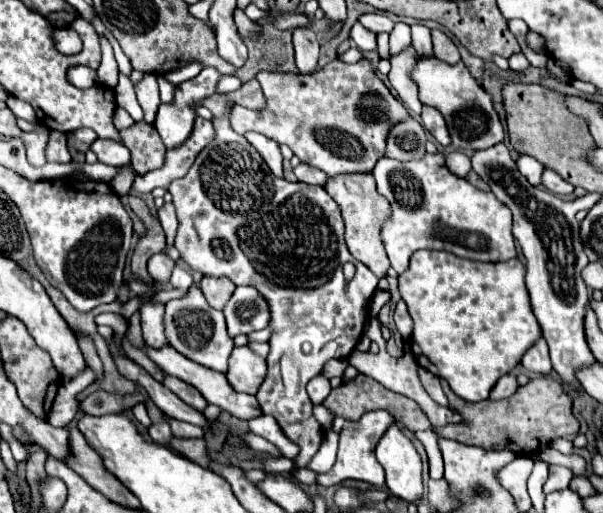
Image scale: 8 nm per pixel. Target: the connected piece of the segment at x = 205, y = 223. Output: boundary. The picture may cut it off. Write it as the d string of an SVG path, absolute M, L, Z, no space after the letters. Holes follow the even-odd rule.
M233 103L227 105L227 113L223 117L211 119L215 127L213 141L197 155L185 177L169 185L179 217L175 247L191 269L201 271L203 275L229 277L235 285L251 285L267 299L271 309L269 327L273 329L269 339L271 351L267 357L269 371L255 397L263 413L273 415L283 433L299 445L301 451L295 463L297 467L305 467L319 451L323 441L321 425L313 417L313 403L305 387L309 379L321 373L329 359L345 359L355 349L359 337L363 335L369 317L369 301L377 289L379 279L365 265L353 261L353 255L343 241L341 211L337 203L325 193L325 189L275 177L257 149L243 135L231 129L231 109ZM349 261L357 267L357 273L351 281L345 281L343 265Z

